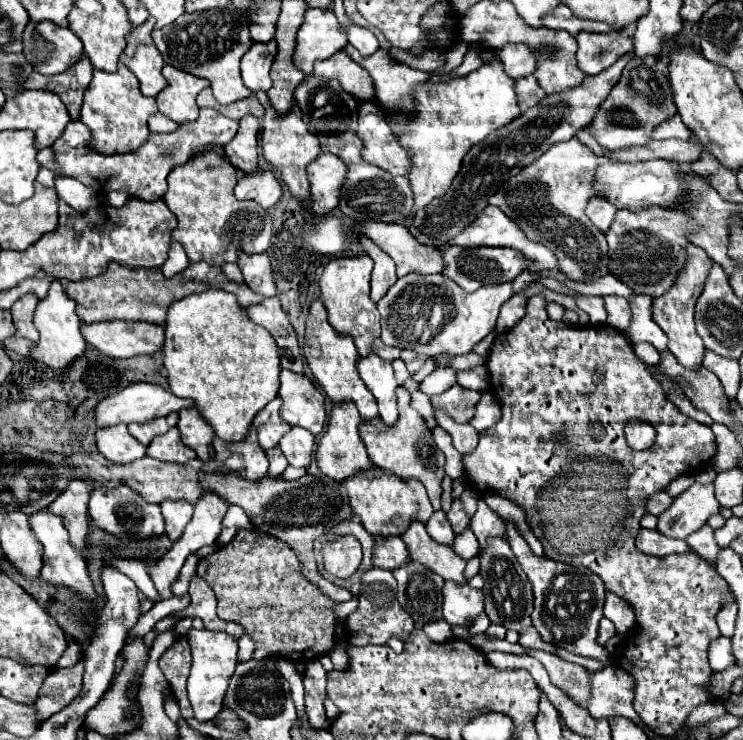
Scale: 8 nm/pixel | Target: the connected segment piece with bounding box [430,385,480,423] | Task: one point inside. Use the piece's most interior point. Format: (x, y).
(459, 402)

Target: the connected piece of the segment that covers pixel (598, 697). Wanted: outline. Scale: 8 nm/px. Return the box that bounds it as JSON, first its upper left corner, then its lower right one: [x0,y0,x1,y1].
[588,665,641,723]

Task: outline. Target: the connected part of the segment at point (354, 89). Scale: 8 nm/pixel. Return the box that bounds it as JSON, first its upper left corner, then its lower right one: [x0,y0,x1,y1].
[314,49,376,101]

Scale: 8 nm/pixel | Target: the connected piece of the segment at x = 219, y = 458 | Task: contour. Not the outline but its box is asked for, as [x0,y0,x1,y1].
[204,427,268,479]

